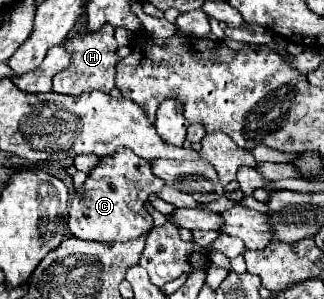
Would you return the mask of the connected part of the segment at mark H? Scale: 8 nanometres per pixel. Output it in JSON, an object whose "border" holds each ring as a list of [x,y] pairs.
{"border":[[[104,25],[100,31],[94,33],[78,33],[76,37],[66,41],[66,49],[72,53],[72,63],[68,69],[54,75],[54,91],[66,95],[80,95],[88,91],[104,91],[110,93],[116,87],[116,71],[114,65],[120,61],[116,55],[118,43],[114,41],[114,29]]]}

